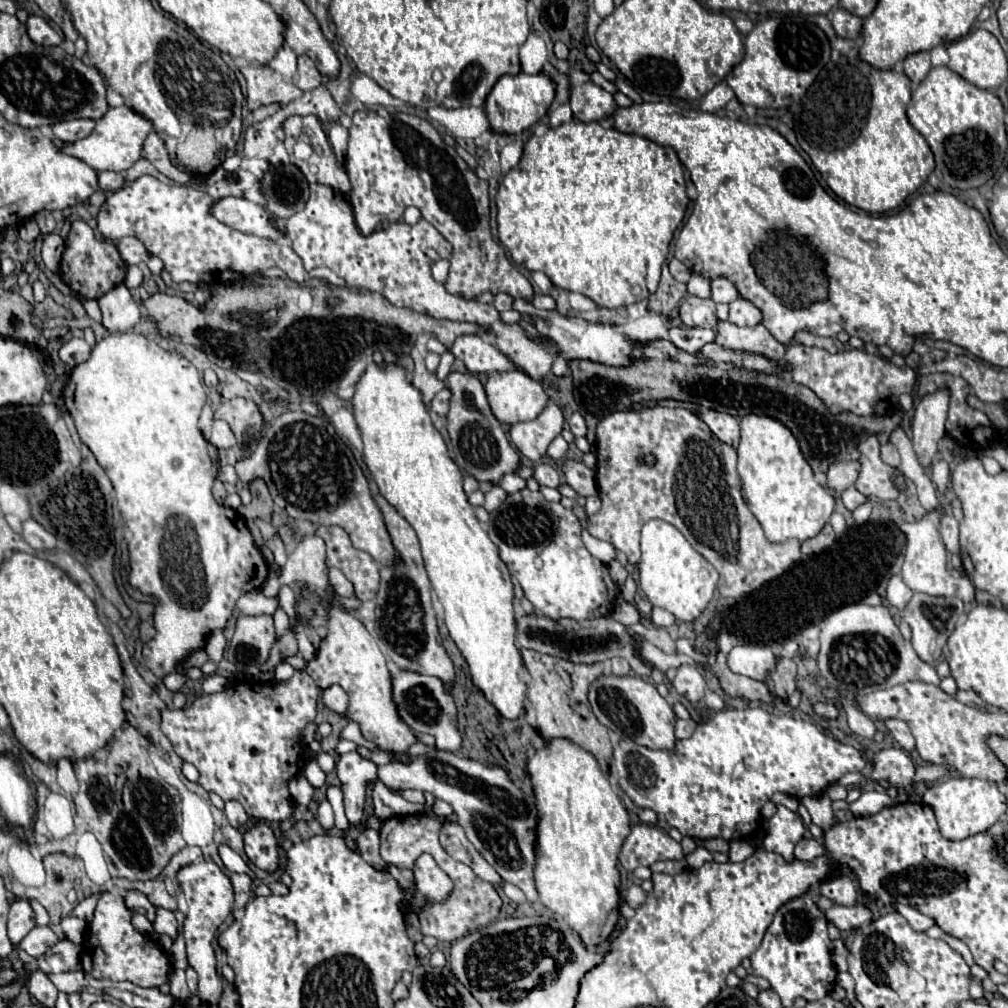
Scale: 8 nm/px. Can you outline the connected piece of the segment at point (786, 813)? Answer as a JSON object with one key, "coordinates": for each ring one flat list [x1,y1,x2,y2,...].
{"coordinates":[[777,806,777,812,767,822,767,836,763,840,765,850,781,854,787,862,793,862,793,848,803,838,805,826,797,812,791,812,785,806]]}

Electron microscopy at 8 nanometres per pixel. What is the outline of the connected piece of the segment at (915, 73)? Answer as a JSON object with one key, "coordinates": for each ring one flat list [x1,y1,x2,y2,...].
{"coordinates":[[917,52,917,54,907,56,905,62,903,62,903,66,905,66,905,74,907,74,907,78,909,78,911,82,919,84,919,82,927,76,927,72,931,70,929,52]]}

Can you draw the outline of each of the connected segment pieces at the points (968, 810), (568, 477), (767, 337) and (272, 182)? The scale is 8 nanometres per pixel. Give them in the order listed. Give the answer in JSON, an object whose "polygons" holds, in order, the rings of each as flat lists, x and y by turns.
{"polygons":[[[951,778,935,784,927,788,923,802,933,808,939,830,947,840,963,840,979,832,987,832,1007,812,1007,800,997,790,997,786,989,780,979,778]],[[565,460,561,464,565,482,579,494,579,496,597,496,597,484,595,484,595,472,589,470,585,464,575,460]],[[719,322,715,342,727,348,735,348,735,350,761,352,773,360,781,360,785,356,785,346,773,340,773,334,763,324,741,328,731,322]],[[293,164,271,166,261,178,261,194,271,224,289,220,297,210,305,208,309,200,309,182]]]}

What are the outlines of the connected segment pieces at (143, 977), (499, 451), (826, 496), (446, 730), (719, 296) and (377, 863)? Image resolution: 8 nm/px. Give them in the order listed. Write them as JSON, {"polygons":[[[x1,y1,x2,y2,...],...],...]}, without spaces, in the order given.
{"polygons":[[[105,892,95,908,93,922,89,924,89,938,81,952,81,964,93,978,129,980,141,988,155,988,167,982,169,958,167,952,151,938,131,926,131,910,125,906,123,896]],[[453,370,449,372,445,382,447,382,447,388,451,390,449,412,447,412,447,432,451,436,457,466,479,482,497,484,505,472,517,470,519,466,517,450,509,444,499,420,493,416,487,404,485,388,475,374]],[[749,414,741,418,741,444,737,454,745,502,763,526,769,542,781,544,789,538,805,542,821,532,835,510,835,498,825,486,813,480,813,470,801,456,799,444,789,428,767,416]],[[399,670,393,676,393,702,399,718,417,734,431,734,439,740,439,750,457,750,461,736,457,730,457,706,453,696,445,690,445,684,435,676,421,676,419,672]],[[719,276,719,278,713,278,711,280,711,300,713,302,733,302,739,298,739,292,735,288,735,284,731,280,727,280,725,276]],[[365,828,359,836,357,836,357,848,359,848,359,854,375,868,379,870,387,870,387,864,385,860,381,860,381,854,379,854,379,834,371,828]]]}

